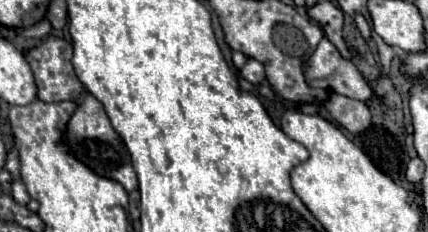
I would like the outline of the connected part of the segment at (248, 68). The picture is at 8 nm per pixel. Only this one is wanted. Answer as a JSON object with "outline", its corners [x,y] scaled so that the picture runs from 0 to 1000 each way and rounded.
{"outline":[[[579,250],[575,284],[561,302],[561,328],[586,362],[607,362],[619,341],[619,297],[612,267],[603,267],[593,250]]]}

